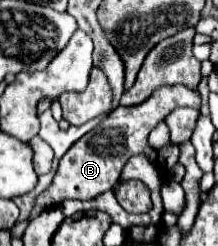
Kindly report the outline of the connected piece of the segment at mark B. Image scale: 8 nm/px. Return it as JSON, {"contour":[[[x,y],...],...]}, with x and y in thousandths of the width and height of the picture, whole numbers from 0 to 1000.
{"contour":[[[853,346],[725,354],[688,386],[688,402],[670,402],[661,419],[615,427],[615,435],[541,427],[486,484],[468,484],[468,500],[450,516],[431,516],[413,541],[394,541],[376,565],[358,565],[303,614],[303,630],[275,646],[239,752],[193,793],[174,793],[147,882],[165,882],[202,850],[257,841],[294,809],[422,809],[477,776],[523,776],[532,801],[550,809],[550,833],[587,866],[679,866],[688,768],[670,768],[670,752],[651,752],[642,736],[560,736],[550,728],[560,679],[578,671],[578,654],[606,630],[651,622],[679,598],[670,589],[679,541],[734,492],[752,492],[798,443],[817,443],[817,435],[917,443],[917,427],[927,427],[927,394],[917,394],[908,362],[872,362]]]}

